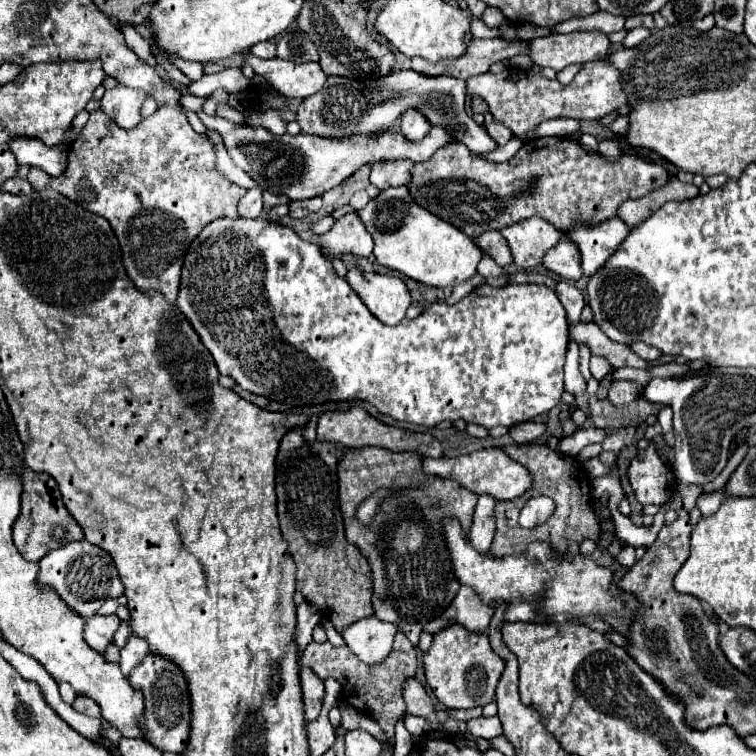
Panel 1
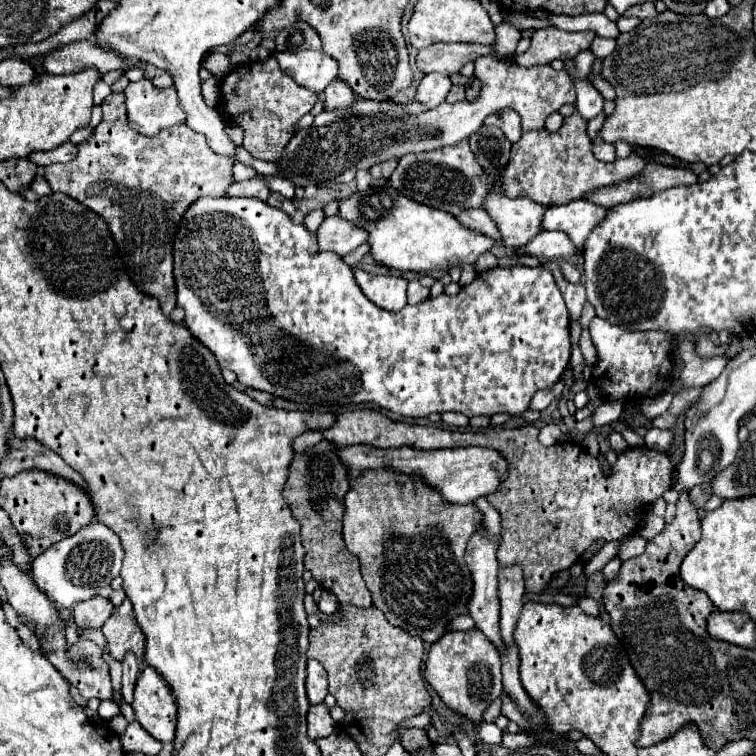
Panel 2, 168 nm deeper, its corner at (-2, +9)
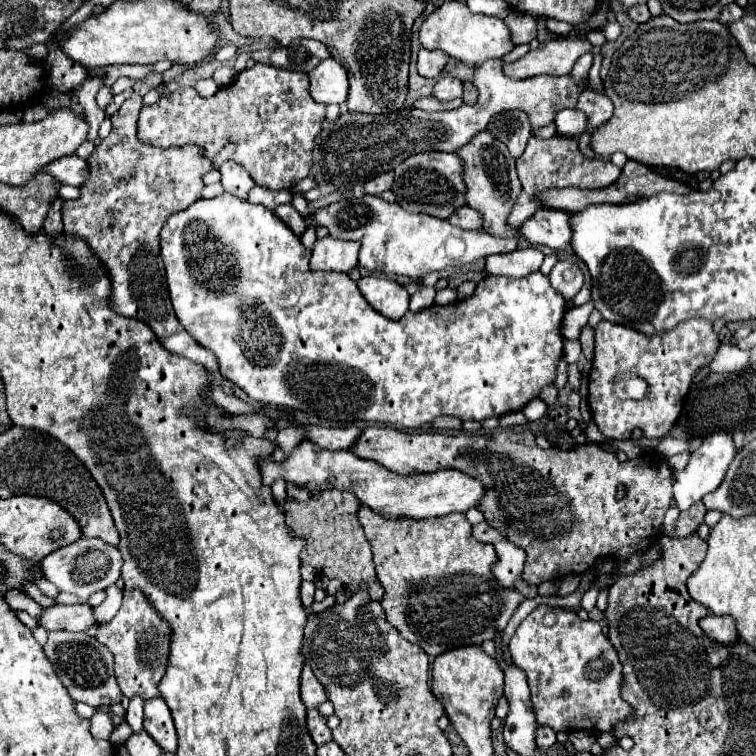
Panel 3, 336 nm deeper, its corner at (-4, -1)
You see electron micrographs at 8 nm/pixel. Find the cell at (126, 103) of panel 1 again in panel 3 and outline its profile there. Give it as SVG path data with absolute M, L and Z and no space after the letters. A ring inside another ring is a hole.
M256 62L254 68L242 70L230 86L220 88L210 98L202 98L186 86L162 96L152 106L144 106L138 120L138 138L160 148L194 144L210 160L226 144L236 144L230 160L242 164L258 186L280 190L296 186L312 172L312 148L324 120L326 106L310 96L308 74Z

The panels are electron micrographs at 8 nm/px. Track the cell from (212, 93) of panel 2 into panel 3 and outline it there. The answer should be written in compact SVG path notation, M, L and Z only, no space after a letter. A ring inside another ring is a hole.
M206 78L206 80L196 82L196 90L198 90L200 96L212 96L212 94L216 94L218 86L216 86L216 82L212 78Z

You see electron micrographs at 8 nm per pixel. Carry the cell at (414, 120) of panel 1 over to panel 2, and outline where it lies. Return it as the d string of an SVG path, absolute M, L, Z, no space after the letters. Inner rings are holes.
M424 76L416 88L416 102L426 110L432 110L446 100L450 86L452 82L448 76Z

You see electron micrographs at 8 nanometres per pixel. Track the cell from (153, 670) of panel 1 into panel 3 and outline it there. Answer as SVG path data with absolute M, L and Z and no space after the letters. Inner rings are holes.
M162 698L144 702L144 730L164 752L176 752L176 728L170 708Z

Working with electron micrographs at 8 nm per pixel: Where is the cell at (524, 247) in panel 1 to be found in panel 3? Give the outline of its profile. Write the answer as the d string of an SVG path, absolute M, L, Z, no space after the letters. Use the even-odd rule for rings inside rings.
M478 132L466 146L456 150L460 162L462 162L462 174L466 184L466 204L482 214L482 230L492 236L516 236L518 230L506 226L506 218L510 212L510 206L516 200L518 192L518 174L514 166L514 158L510 156L508 148L492 138L490 132Z

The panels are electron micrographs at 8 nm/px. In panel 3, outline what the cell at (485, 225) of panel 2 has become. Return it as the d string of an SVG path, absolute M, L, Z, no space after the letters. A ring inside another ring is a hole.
M462 206L462 208L458 208L458 210L448 218L448 222L450 222L452 226L464 228L464 230L480 230L480 226L482 226L482 216L480 216L476 210L472 210L470 206Z

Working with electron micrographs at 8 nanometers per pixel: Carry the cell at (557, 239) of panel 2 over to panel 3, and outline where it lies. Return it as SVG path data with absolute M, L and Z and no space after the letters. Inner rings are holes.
M536 248L514 250L508 254L486 256L486 272L492 276L514 276L522 278L530 272L536 272L544 260L544 254Z

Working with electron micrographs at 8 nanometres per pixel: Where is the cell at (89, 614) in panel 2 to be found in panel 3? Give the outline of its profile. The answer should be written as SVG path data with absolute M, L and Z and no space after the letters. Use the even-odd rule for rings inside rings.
M56 604L40 614L38 624L44 626L48 632L52 630L80 632L96 624L96 618L94 618L94 608L90 604L74 604L74 606Z

